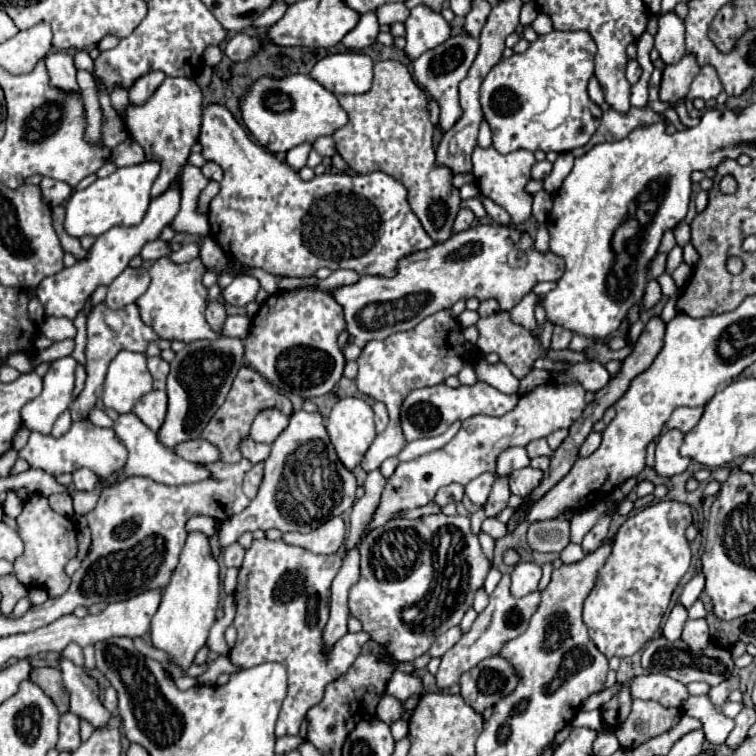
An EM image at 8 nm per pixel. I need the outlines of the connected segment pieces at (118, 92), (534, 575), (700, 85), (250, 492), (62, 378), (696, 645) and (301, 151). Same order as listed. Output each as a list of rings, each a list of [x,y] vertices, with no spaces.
[[[114,87],[112,93],[110,93],[110,99],[112,99],[112,107],[114,107],[116,113],[122,117],[124,107],[128,105],[128,91],[126,91],[124,87]]]
[[[518,563],[512,571],[512,595],[524,597],[538,589],[538,581],[542,577],[542,569],[536,563]]]
[[[706,65],[700,69],[700,73],[696,75],[696,79],[692,81],[690,85],[690,91],[688,91],[688,99],[694,101],[696,97],[702,97],[704,101],[712,99],[712,97],[718,97],[722,91],[722,85],[720,85],[720,79],[716,75],[716,69]]]
[[[258,463],[258,465],[254,465],[254,467],[246,473],[246,477],[244,477],[244,493],[246,493],[250,499],[256,497],[256,493],[258,493],[258,487],[260,487],[260,483],[262,483],[262,473],[264,473],[264,465]]]
[[[72,355],[56,359],[44,375],[44,391],[22,407],[22,421],[30,431],[50,433],[54,421],[72,403],[76,359]]]
[[[688,619],[680,637],[684,643],[688,643],[688,647],[692,647],[692,651],[700,651],[712,645],[710,641],[710,631],[708,631],[708,623],[706,619]]]
[[[302,143],[300,147],[294,147],[292,151],[288,151],[288,155],[286,155],[288,167],[292,167],[294,171],[300,171],[306,165],[306,157],[308,157],[310,149],[312,149],[310,143]]]

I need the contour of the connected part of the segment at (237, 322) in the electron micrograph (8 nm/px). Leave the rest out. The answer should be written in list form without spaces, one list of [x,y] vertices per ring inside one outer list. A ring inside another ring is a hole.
[[[234,315],[234,317],[226,317],[224,321],[224,331],[222,335],[228,337],[246,337],[250,329],[250,317],[242,317],[242,315]]]

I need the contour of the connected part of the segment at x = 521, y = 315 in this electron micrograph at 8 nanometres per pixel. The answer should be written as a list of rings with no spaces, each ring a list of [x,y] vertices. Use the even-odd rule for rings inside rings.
[[[528,293],[516,307],[512,307],[508,313],[512,317],[514,323],[526,327],[532,335],[540,335],[540,327],[536,325],[536,319],[534,319],[534,305],[536,305],[536,293]]]

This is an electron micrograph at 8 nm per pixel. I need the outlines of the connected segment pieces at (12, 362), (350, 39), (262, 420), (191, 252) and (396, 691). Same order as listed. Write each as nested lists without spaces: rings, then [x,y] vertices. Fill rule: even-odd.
[[[12,353],[12,355],[8,357],[8,365],[14,367],[14,369],[18,369],[20,373],[28,373],[28,371],[34,369],[34,367],[30,365],[26,353]]]
[[[364,13],[364,15],[360,15],[358,25],[342,39],[342,43],[348,49],[366,49],[366,47],[372,47],[376,43],[378,33],[380,33],[380,25],[378,25],[376,15]]]
[[[266,409],[258,413],[258,417],[252,423],[250,439],[256,443],[274,443],[276,437],[286,429],[288,417],[282,415],[278,409]]]
[[[190,243],[190,245],[182,245],[178,251],[172,251],[172,253],[168,255],[168,259],[172,259],[172,263],[186,263],[186,261],[196,259],[198,253],[200,253],[198,245]]]
[[[396,671],[396,673],[392,675],[392,679],[390,679],[386,691],[388,691],[390,695],[394,695],[394,697],[398,697],[398,699],[404,701],[404,699],[410,699],[412,695],[420,697],[420,695],[424,693],[424,683],[422,683],[422,679],[416,677],[416,675],[406,675],[406,673],[402,673],[402,671]]]

